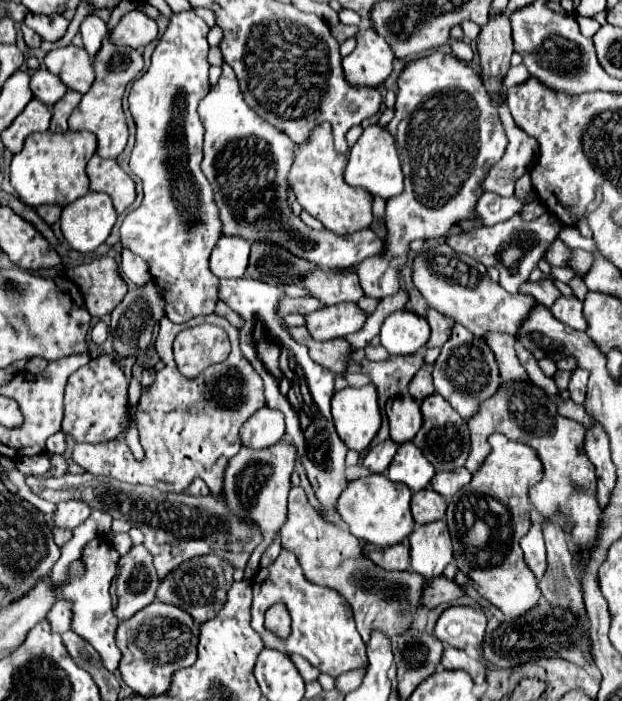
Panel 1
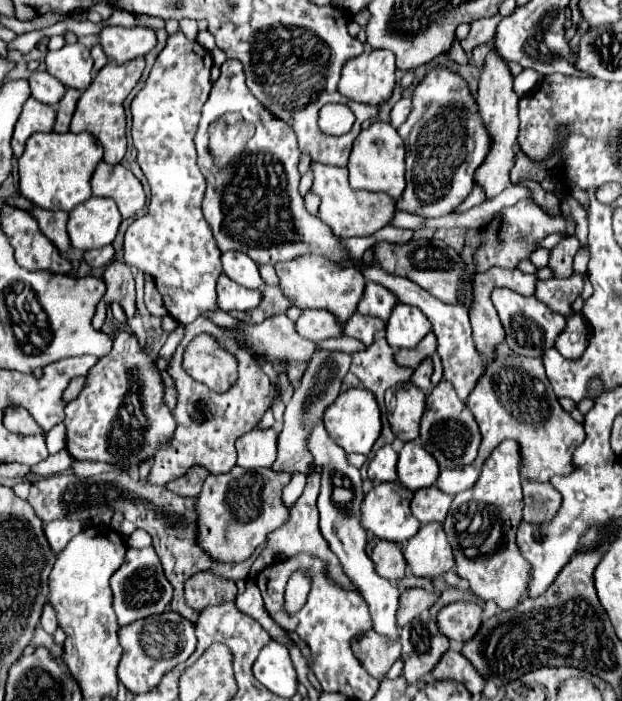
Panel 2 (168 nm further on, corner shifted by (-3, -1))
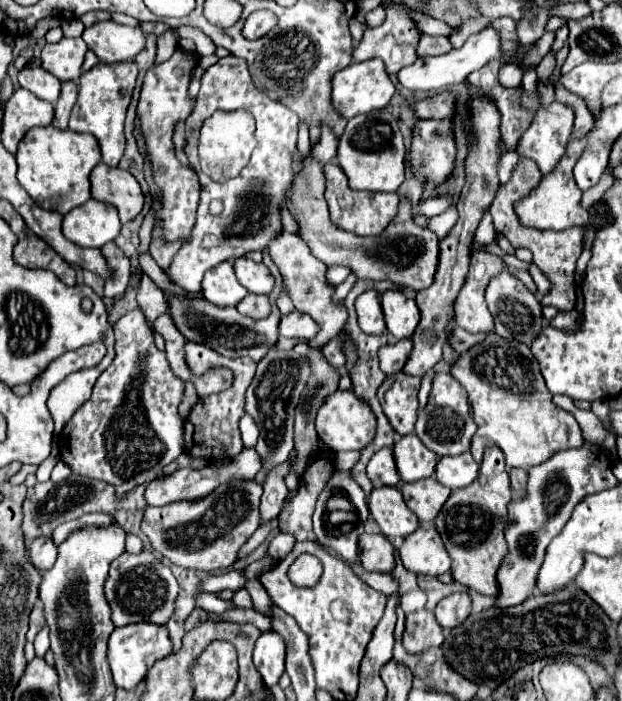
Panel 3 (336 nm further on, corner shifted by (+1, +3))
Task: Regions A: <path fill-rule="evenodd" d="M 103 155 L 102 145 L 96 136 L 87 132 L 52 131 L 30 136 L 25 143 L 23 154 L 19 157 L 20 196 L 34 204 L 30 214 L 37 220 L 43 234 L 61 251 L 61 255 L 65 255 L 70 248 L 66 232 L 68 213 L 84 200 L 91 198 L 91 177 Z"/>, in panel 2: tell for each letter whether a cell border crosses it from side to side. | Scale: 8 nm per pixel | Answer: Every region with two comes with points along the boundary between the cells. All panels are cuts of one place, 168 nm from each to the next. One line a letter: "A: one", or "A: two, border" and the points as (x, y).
A: two, border (34, 207), (64, 210), (67, 213)

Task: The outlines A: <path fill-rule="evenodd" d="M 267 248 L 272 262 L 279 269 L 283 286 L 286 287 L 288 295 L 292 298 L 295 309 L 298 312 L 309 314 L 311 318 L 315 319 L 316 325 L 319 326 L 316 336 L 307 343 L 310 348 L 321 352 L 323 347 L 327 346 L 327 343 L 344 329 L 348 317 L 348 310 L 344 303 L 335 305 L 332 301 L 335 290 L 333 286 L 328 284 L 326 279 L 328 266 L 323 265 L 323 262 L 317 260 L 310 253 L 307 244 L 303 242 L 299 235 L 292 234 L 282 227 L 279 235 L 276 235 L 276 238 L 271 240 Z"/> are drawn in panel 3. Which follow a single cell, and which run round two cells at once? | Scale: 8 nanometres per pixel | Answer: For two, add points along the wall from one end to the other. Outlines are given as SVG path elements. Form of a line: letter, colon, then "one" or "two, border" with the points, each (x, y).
A: one

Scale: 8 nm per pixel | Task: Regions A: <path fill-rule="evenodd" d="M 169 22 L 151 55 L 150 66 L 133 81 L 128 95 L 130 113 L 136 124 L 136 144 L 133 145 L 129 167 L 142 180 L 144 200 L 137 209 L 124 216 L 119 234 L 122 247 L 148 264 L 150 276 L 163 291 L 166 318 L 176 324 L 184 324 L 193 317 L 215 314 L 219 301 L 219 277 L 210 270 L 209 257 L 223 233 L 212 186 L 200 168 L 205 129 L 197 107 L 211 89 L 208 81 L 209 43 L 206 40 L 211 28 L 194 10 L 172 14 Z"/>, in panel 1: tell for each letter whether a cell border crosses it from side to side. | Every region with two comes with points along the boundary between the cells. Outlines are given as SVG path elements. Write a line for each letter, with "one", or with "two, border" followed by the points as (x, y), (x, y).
A: one

